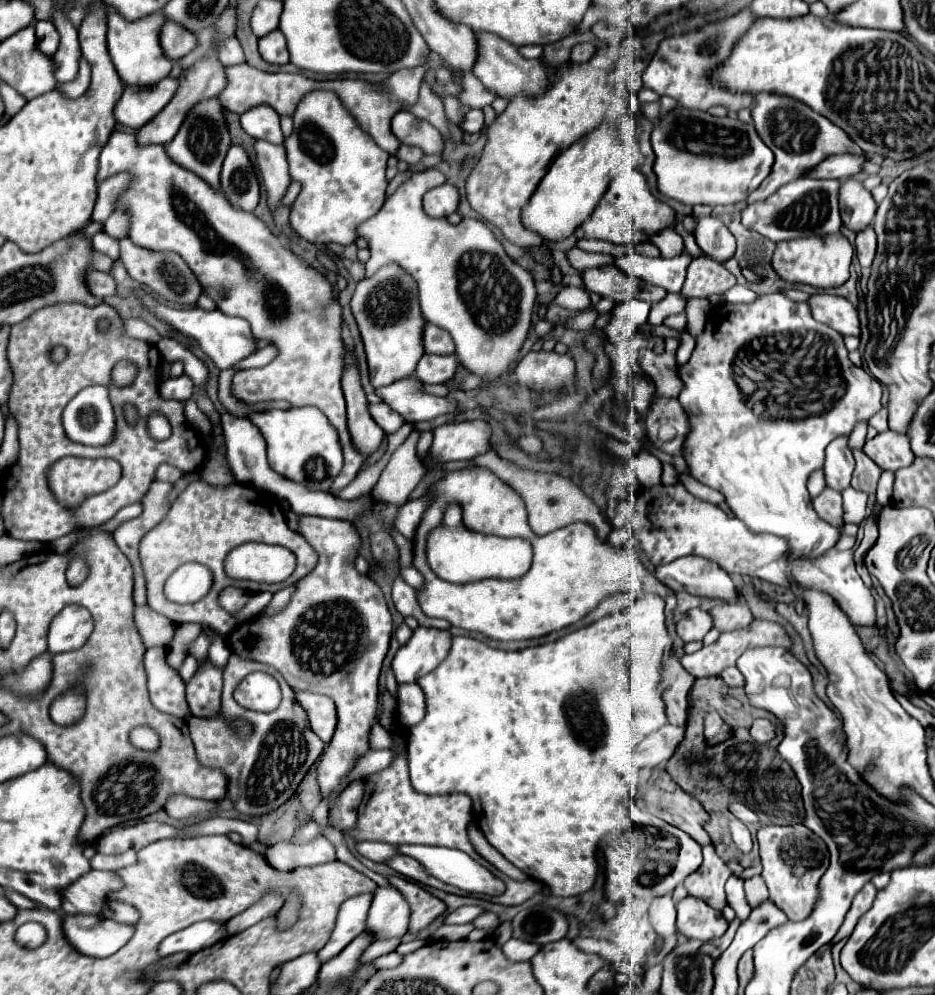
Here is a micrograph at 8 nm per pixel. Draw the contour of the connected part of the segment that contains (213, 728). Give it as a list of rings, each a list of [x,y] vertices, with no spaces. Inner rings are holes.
[[[231,655],[229,665],[223,671],[223,715],[229,719],[233,719],[233,717],[249,719],[255,725],[253,735],[247,739],[241,739],[235,733],[231,733],[231,727],[223,719],[191,717],[187,721],[187,725],[189,725],[191,739],[195,743],[197,759],[201,761],[201,765],[219,769],[227,777],[227,795],[239,813],[249,815],[249,817],[263,817],[263,815],[279,809],[287,799],[293,797],[293,793],[297,791],[297,787],[299,787],[301,779],[305,777],[305,773],[309,771],[309,767],[323,753],[325,743],[309,727],[307,713],[301,707],[301,703],[297,703],[295,691],[289,687],[285,677],[271,665],[241,659],[237,655]],[[253,671],[265,671],[265,673],[273,675],[281,685],[283,701],[271,713],[259,713],[259,711],[245,709],[233,697],[233,691],[237,689],[237,685]]]

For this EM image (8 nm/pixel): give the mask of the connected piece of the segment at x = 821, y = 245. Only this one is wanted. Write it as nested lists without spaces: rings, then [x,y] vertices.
[[[831,233],[825,237],[799,237],[781,241],[771,257],[771,267],[787,283],[805,283],[817,289],[839,287],[849,279],[849,267],[853,259],[853,245],[843,233]]]

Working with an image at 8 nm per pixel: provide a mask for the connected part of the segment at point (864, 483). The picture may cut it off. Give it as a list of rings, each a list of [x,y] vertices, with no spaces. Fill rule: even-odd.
[[[853,451],[857,467],[853,473],[853,481],[851,487],[857,491],[863,491],[867,495],[877,491],[877,481],[881,477],[881,469],[877,469],[877,465],[863,453],[863,451]]]

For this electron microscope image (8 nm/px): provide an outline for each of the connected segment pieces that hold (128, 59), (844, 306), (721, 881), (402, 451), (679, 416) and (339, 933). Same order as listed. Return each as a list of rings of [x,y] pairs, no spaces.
[[[109,9],[107,49],[109,49],[109,55],[113,59],[117,73],[125,85],[151,87],[169,75],[173,63],[169,63],[167,57],[161,53],[161,45],[159,45],[159,37],[157,37],[157,31],[161,29],[163,21],[165,21],[163,13],[153,13],[153,17],[145,17],[137,23],[129,23],[119,13]]]
[[[819,293],[811,297],[809,305],[817,321],[833,327],[841,335],[861,337],[861,323],[859,323],[857,307],[853,307],[845,297]]]
[[[705,845],[701,867],[693,871],[683,885],[689,891],[689,895],[701,897],[705,899],[707,905],[721,911],[727,905],[727,899],[725,899],[727,877],[729,877],[729,867],[717,855],[713,845]]]
[[[411,431],[411,435],[393,451],[387,467],[383,469],[377,485],[373,487],[373,499],[403,505],[412,491],[428,471],[426,465],[417,456],[417,441],[421,431]]]
[[[651,399],[651,407],[645,419],[649,441],[669,455],[685,455],[685,441],[691,433],[687,411],[677,399]]]
[[[361,894],[341,905],[335,931],[331,933],[325,947],[317,953],[319,961],[325,963],[339,954],[358,935],[365,930],[365,917],[371,906],[373,896]]]

